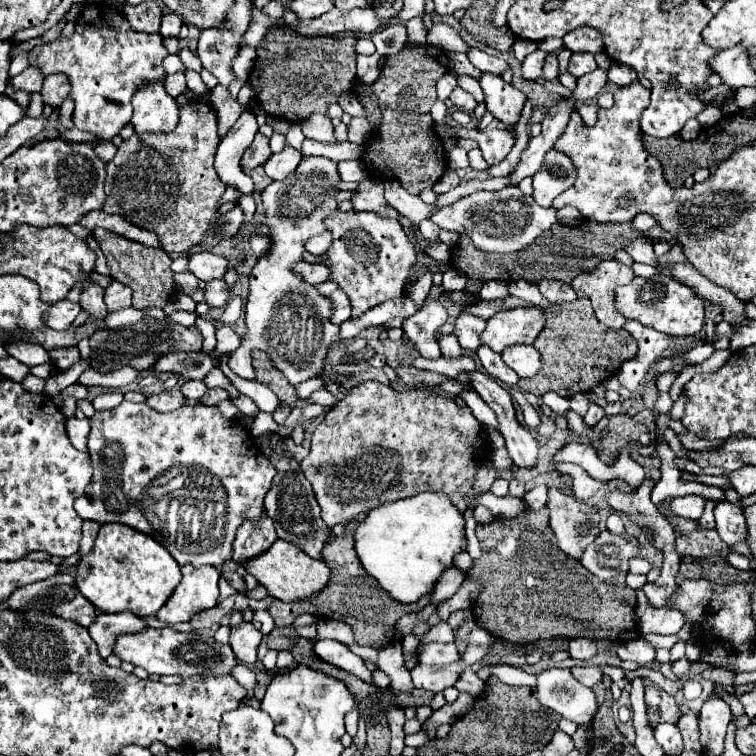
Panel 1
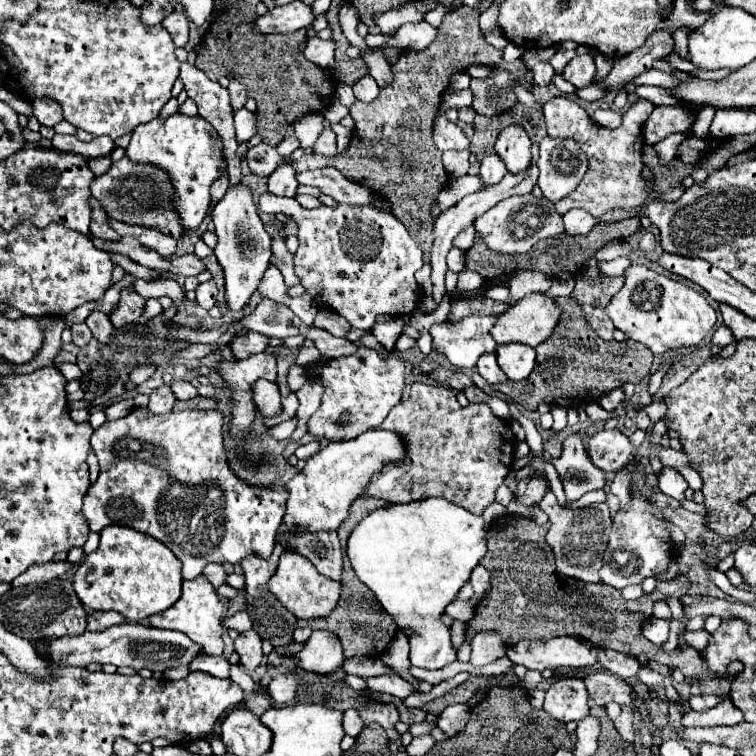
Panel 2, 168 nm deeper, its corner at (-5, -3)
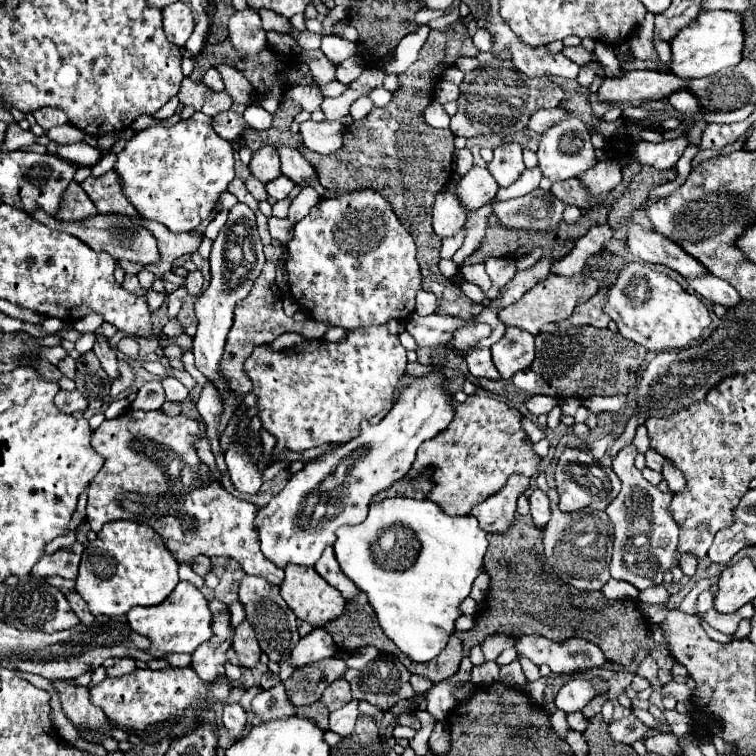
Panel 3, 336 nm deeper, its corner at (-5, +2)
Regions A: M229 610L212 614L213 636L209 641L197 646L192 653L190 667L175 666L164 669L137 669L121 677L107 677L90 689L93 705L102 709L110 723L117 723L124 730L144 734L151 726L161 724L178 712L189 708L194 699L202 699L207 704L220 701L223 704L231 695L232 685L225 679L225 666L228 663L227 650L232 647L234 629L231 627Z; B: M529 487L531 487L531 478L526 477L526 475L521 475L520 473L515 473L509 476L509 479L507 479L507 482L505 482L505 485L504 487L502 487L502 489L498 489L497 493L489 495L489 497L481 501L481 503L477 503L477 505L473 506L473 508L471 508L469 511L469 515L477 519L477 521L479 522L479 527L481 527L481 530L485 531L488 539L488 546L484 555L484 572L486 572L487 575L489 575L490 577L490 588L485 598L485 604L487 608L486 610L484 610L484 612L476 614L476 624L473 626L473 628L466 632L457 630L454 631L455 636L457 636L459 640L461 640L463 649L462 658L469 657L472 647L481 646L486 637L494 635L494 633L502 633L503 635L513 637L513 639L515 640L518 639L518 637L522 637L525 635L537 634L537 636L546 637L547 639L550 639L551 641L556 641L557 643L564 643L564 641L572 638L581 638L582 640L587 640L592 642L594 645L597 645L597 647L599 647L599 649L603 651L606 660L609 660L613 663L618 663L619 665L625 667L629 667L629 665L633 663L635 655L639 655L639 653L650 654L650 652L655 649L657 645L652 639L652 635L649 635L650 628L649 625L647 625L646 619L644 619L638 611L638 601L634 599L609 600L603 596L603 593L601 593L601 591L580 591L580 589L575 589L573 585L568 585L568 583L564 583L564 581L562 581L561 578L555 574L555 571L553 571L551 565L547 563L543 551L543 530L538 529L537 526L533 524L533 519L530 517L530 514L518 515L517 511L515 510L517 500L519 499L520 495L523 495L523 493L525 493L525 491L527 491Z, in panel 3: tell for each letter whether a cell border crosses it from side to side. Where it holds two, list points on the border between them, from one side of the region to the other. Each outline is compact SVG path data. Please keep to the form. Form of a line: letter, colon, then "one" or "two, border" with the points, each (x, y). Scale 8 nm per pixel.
A: two, border (190, 667), (202, 681), (211, 681), (221, 676), (224, 677)
B: two, border (518, 515), (505, 532), (499, 535), (497, 533), (486, 534)

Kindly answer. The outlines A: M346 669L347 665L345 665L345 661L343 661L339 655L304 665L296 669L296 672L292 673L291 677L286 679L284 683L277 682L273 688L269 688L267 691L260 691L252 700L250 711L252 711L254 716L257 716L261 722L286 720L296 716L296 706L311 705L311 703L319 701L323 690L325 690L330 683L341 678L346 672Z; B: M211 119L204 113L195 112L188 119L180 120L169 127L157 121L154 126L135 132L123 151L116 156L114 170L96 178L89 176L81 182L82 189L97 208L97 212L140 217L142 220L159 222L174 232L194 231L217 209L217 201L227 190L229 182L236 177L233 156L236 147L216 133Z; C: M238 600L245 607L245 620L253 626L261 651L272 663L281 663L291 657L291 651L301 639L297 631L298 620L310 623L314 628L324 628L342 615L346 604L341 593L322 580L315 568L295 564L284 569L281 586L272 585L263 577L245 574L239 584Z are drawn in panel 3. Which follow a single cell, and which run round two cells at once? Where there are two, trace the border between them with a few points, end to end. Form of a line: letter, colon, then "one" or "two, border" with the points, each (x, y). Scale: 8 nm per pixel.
A: two, border (281, 683), (286, 698), (295, 706)
B: two, border (114, 170), (121, 192), (140, 216)
C: two, border (280, 586), (280, 596), (298, 619)

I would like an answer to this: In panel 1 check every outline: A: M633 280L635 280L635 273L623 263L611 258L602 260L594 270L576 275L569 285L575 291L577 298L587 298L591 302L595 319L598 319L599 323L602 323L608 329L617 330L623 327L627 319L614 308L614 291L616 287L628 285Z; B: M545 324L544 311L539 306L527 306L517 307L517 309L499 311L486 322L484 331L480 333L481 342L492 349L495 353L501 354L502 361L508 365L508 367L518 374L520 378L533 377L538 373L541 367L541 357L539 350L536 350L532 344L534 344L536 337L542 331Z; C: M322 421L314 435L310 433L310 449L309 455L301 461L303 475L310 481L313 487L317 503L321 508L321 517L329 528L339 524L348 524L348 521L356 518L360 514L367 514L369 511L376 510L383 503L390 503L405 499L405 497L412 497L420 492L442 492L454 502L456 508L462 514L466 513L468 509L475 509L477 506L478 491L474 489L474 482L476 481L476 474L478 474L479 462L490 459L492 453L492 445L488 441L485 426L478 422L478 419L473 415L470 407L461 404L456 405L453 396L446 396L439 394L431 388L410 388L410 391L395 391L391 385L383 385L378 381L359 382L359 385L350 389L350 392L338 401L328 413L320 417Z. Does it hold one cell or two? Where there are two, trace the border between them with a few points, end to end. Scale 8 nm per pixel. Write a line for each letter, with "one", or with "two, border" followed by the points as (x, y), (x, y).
A: one
B: two, border (531, 345), (525, 343), (510, 345), (500, 353)
C: one

